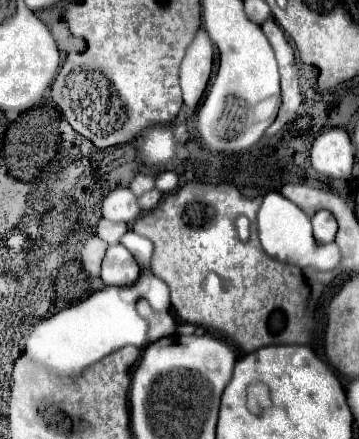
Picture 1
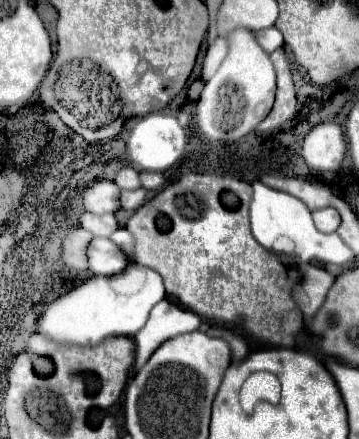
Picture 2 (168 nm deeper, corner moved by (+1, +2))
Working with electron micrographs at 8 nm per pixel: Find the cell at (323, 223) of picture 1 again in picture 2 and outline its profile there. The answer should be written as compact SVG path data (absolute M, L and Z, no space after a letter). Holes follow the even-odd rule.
M317 209L313 211L313 221L321 233L333 233L339 227L341 217L335 209Z

